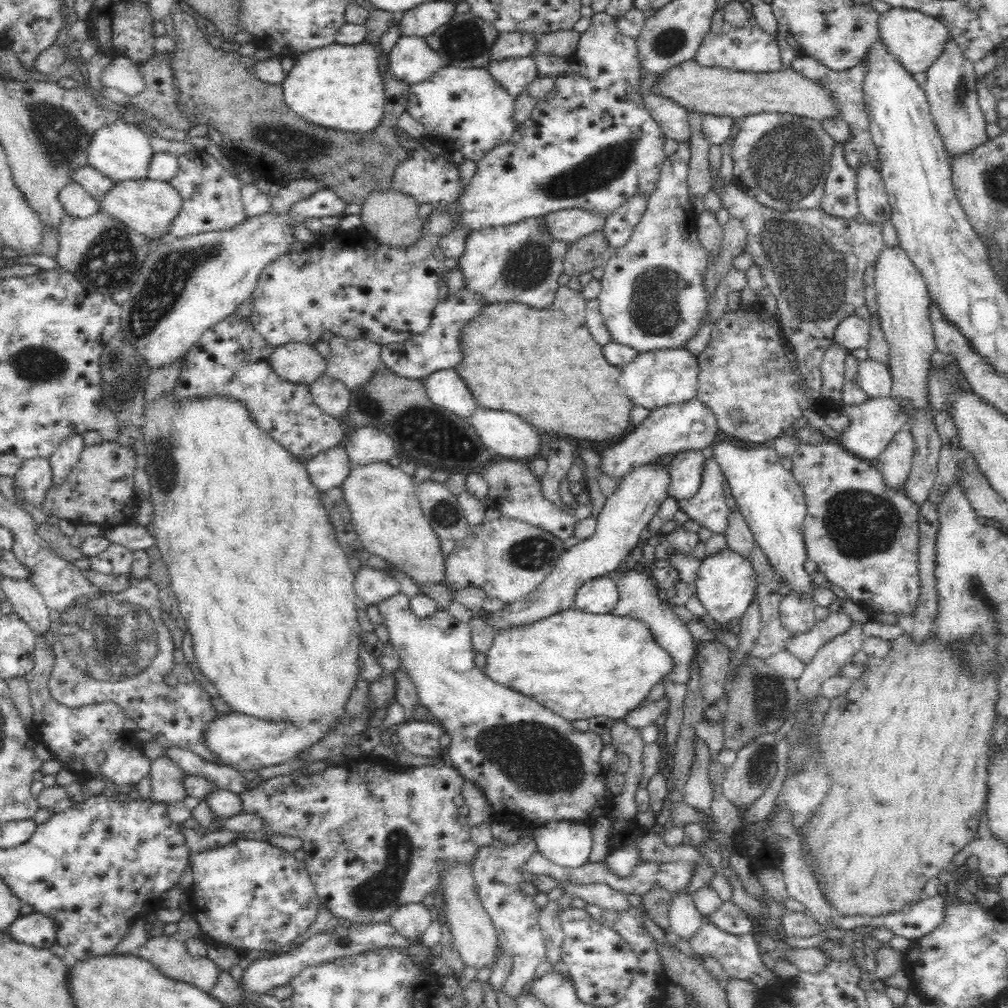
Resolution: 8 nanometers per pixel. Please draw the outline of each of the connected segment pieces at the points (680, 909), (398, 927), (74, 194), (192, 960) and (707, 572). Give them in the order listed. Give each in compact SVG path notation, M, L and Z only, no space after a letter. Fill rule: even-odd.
M683 888L672 892L668 916L670 930L684 942L691 942L704 922L704 915L698 912L691 895L685 894Z
M422 903L406 904L394 910L389 925L409 944L419 944L423 932L430 926L430 913Z
M72 181L56 193L56 198L66 215L86 218L99 211L97 198L90 196L83 186Z
M186 912L182 916L182 921L179 929L174 934L157 932L154 937L146 939L146 942L139 946L134 954L138 958L142 958L153 964L158 971L173 980L192 984L196 988L210 993L214 984L218 982L218 974L220 970L217 968L216 963L212 962L207 956L195 957L192 956L186 948L186 940L192 937L201 937L201 930L192 912Z
M728 548L704 558L694 582L696 583L694 594L702 604L702 608L706 610L706 614L714 620L716 627L740 620L756 592L756 573L751 562Z

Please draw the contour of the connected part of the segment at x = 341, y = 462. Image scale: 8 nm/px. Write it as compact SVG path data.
M342 444L319 452L304 463L309 481L319 492L338 487L353 465Z

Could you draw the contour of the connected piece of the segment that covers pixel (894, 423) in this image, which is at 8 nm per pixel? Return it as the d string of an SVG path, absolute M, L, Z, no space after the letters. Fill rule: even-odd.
M891 397L869 398L860 406L842 406L841 412L848 416L849 425L838 436L838 442L862 460L874 462L885 450L892 437L902 427L906 427L901 406Z

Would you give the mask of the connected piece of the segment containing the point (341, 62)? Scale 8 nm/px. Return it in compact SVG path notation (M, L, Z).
M334 42L324 48L314 48L310 52L295 58L292 69L282 80L282 97L291 111L300 114L304 120L326 128L335 128L346 132L370 132L380 122L384 110L384 82L377 72L377 48L361 44L338 44Z

